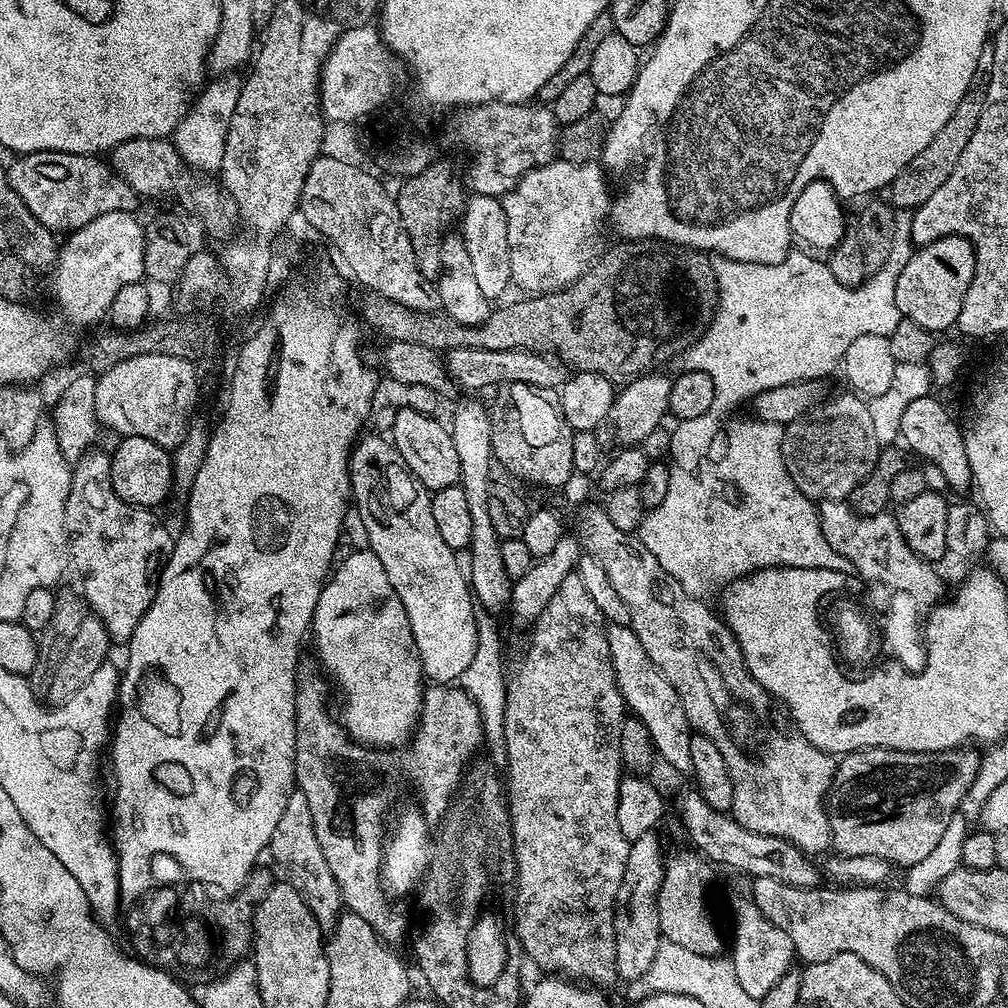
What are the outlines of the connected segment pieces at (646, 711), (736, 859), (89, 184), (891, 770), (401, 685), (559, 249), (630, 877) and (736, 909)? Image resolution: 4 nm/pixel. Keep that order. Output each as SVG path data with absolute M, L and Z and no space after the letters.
M612 626L607 629L607 634L612 669L616 672L616 685L620 688L627 711L637 714L647 725L656 741L656 751L661 759L672 764L682 774L691 773L690 742L694 732L686 718L680 695L674 690L674 686L670 686L670 682L666 682L658 666L650 662L642 642L631 626Z
M691 790L680 800L680 816L684 819L684 828L692 839L691 847L703 854L713 865L725 864L728 868L737 868L740 872L749 872L749 877L773 876L790 886L815 888L821 883L820 872L812 865L813 857L791 844L789 840L780 840L777 836L767 836L746 830L727 812L711 808L700 797L699 791Z
M29 152L15 157L12 165L6 168L8 173L8 185L26 202L30 214L42 222L53 234L71 234L77 232L86 222L94 222L102 214L114 214L115 212L135 213L138 194L125 182L121 176L112 169L111 163L102 161L96 156L79 156L69 152Z
M961 746L958 748L947 748L945 752L907 752L906 750L894 750L893 748L859 748L857 752L847 753L837 763L836 774L832 779L832 786L828 789L826 807L828 810L828 821L832 830L831 847L841 856L869 856L870 858L882 858L889 866L901 864L901 869L907 870L912 864L921 862L932 850L938 846L942 834L950 824L956 812L960 811L960 803L969 790L971 783L979 772L981 753L971 752L971 747Z
M371 550L363 551L352 552L350 558L329 575L312 615L310 640L316 643L316 656L324 663L323 671L332 680L336 679L344 695L344 724L349 734L365 740L368 746L396 746L392 744L399 740L407 741L417 727L426 689L426 673L414 642L406 606L402 606L402 598L398 598L394 586L390 586L386 566L378 562L378 554Z
M554 158L549 164L530 169L521 180L517 180L502 203L506 214L506 238L509 240L511 283L525 288L528 294L559 292L575 283L589 267L588 255L596 244L600 220L610 216L610 184L599 163L579 164Z
M657 833L642 834L631 841L626 858L624 881L620 883L616 899L616 951L618 953L618 976L621 981L631 982L640 979L662 942L659 922L659 892L663 886L665 853Z
M751 895L736 896L732 900L732 912L736 915L736 937L732 940L732 953L730 959L732 969L742 985L742 990L750 994L750 998L762 999L776 985L786 973L793 971L792 960L797 959L794 946L790 938L762 910L758 908Z

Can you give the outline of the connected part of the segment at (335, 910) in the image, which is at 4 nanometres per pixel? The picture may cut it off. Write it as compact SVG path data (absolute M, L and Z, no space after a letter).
M294 790L290 798L286 798L282 819L278 821L278 826L274 826L270 856L271 852L273 862L284 871L283 879L294 886L294 890L298 890L302 902L306 902L306 910L314 914L320 929L332 929L342 911L340 891L334 882L334 874L330 874L326 854L322 854L322 846L318 846L318 834L314 834L314 816L310 814L310 802L306 802L304 792Z

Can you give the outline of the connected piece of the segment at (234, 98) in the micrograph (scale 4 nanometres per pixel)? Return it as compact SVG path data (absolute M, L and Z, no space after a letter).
M236 74L209 79L189 104L187 114L178 122L170 139L189 169L219 173L222 154L226 150L226 134L230 130L230 118L234 114L234 106L238 106L241 83L241 77Z

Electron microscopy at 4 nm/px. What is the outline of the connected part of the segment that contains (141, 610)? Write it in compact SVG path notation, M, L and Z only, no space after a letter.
M88 450L81 457L80 460L75 462L72 469L72 485L70 486L70 494L66 498L66 530L68 531L68 546L70 549L70 560L76 568L80 571L80 584L84 587L82 591L83 599L86 601L87 607L90 609L91 615L97 616L108 631L109 641L127 642L132 637L134 630L138 626L138 622L142 622L142 618L146 614L148 607L154 602L156 597L156 586L160 582L160 570L164 566L165 560L168 559L168 555L172 553L172 546L174 543L173 533L168 533L168 528L159 520L155 515L157 514L151 508L136 508L133 504L127 504L125 500L119 500L116 497L116 491L112 485L112 479L110 478L110 466L112 465L112 457L107 451L105 452L93 452Z

